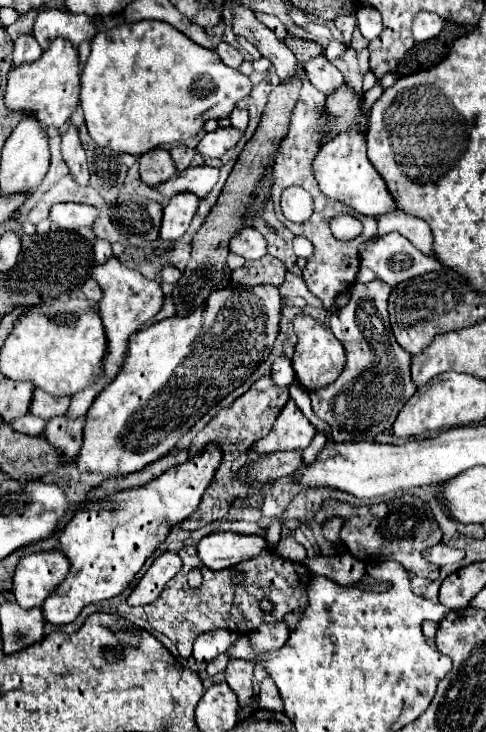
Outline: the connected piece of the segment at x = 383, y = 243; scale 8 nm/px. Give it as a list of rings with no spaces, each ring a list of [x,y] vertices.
[[[390,232],[378,240],[368,242],[362,252],[362,266],[376,272],[380,280],[390,286],[396,286],[408,278],[428,274],[429,272],[450,272],[434,256],[422,254],[412,246],[402,234]]]

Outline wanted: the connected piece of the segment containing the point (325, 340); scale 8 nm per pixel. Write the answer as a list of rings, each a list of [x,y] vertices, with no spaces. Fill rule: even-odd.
[[[302,312],[294,316],[294,332],[296,332],[298,340],[294,346],[292,368],[294,368],[300,384],[306,390],[324,388],[324,386],[332,384],[332,380],[336,380],[340,376],[340,372],[344,370],[344,364],[346,364],[346,352],[344,352],[344,346],[340,344],[340,340],[336,340],[336,336],[332,336],[332,330],[326,324],[316,322],[312,316],[302,314]]]

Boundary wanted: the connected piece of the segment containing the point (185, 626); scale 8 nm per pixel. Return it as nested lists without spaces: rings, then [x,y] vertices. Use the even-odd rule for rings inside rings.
[[[184,546],[178,554],[182,558],[182,572],[178,572],[166,584],[162,596],[156,602],[148,604],[144,610],[148,614],[148,624],[156,632],[166,634],[176,644],[182,658],[190,658],[192,644],[202,632],[226,628],[232,632],[246,634],[256,630],[264,622],[280,622],[288,612],[308,606],[306,588],[308,588],[308,582],[312,580],[312,574],[304,564],[282,558],[272,548],[264,548],[262,554],[240,562],[234,570],[218,570],[218,572],[208,570],[200,562],[194,546]],[[192,568],[200,568],[204,574],[204,582],[200,590],[192,590],[186,582],[186,572]],[[262,598],[268,598],[274,604],[276,610],[272,614],[260,612]]]

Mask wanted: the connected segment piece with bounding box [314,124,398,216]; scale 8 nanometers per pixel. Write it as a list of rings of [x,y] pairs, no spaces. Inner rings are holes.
[[[352,124],[348,132],[342,132],[340,136],[328,140],[322,146],[320,154],[314,160],[314,176],[320,184],[320,190],[326,196],[348,204],[350,208],[354,208],[364,216],[382,216],[398,210],[396,204],[392,202],[388,186],[384,184],[384,178],[376,172],[376,168],[366,156],[366,140],[358,124]]]

